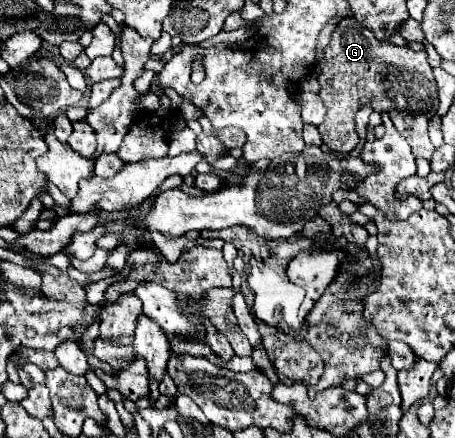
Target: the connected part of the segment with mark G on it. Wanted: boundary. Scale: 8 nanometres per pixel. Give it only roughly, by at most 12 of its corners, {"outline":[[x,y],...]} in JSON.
{"outline":[[355,17],[321,61],[325,145],[357,147],[369,97],[429,159],[439,97],[425,51],[379,43]]}

